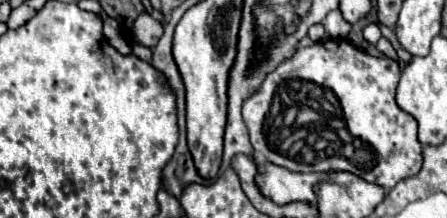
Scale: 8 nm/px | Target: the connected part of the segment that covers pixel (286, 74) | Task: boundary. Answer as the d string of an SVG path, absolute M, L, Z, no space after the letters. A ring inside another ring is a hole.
M328 38L328 40L320 42L320 44L312 44L308 48L298 48L292 58L284 60L282 64L278 64L278 68L264 78L264 82L258 88L256 94L252 94L250 98L244 100L242 116L244 116L244 122L246 122L248 132L250 132L252 148L254 148L254 152L264 154L266 160L276 162L278 166L288 166L288 170L296 170L296 172L346 170L346 172L352 172L352 174L368 180L368 182L374 182L374 184L382 186L384 190L390 190L400 180L416 176L420 172L420 168L422 168L422 144L418 140L418 122L408 112L400 110L400 106L396 104L398 80L400 80L400 66L398 66L396 60L392 60L392 58L374 58L374 56L370 56L366 52L360 52L356 46L348 44L346 40L332 40L332 38Z

